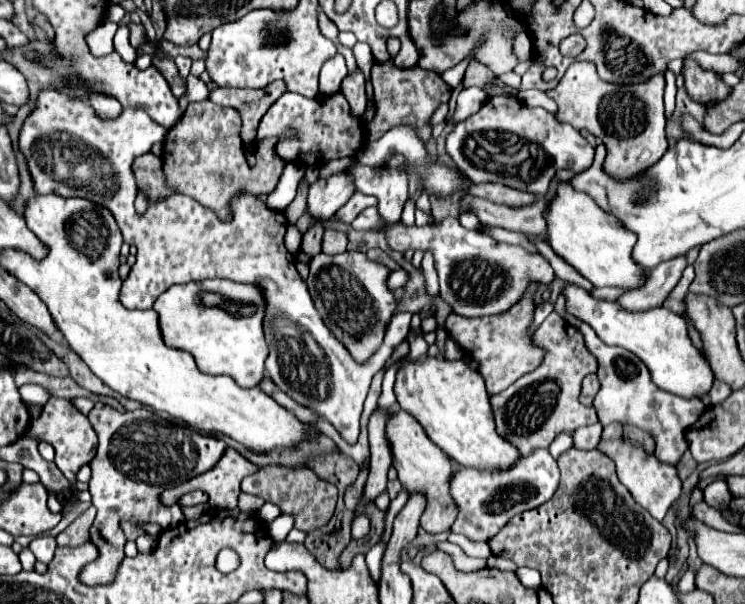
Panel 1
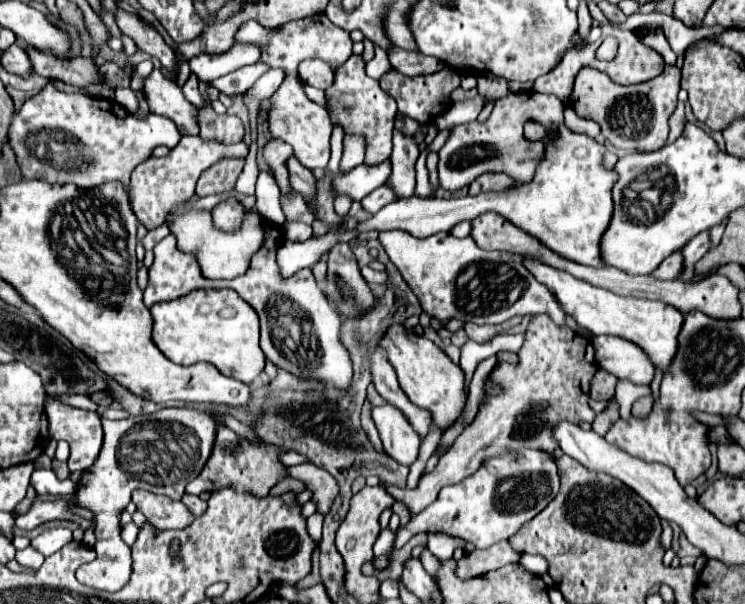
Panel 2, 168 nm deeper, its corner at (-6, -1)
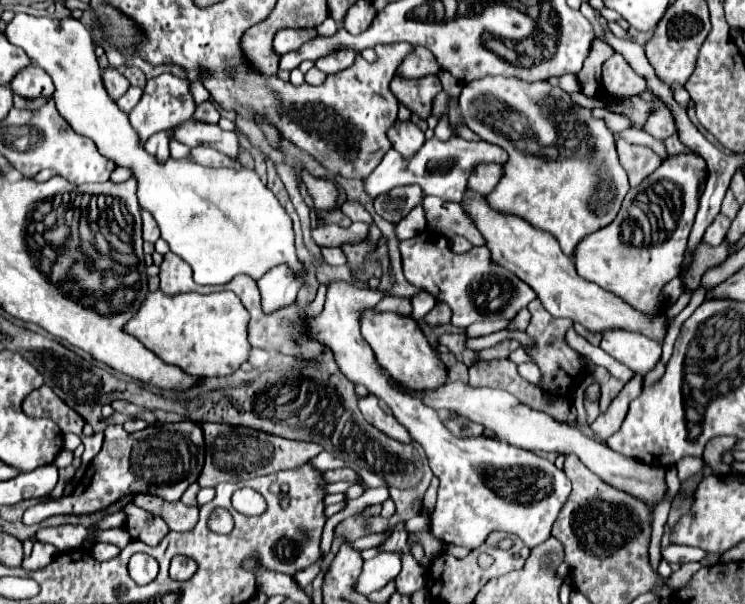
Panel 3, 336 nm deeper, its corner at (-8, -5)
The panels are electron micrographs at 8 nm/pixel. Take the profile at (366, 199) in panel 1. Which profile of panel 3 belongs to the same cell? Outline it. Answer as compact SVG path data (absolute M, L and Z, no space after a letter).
M399 186L375 198L375 212L391 224L399 224L415 206L421 204L421 200L423 190L419 190L419 186Z

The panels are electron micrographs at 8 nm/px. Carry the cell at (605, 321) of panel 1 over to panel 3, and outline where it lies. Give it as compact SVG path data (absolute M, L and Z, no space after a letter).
M465 190L463 200L461 200L463 212L469 214L471 222L475 228L483 234L485 246L491 252L491 260L507 270L511 270L519 280L529 284L545 310L555 316L555 318L571 318L573 322L581 322L587 330L591 332L603 332L609 328L627 328L627 330L637 330L643 332L645 336L663 342L667 334L667 316L647 316L643 312L631 310L629 304L625 304L621 298L615 294L603 290L601 286L583 280L579 274L575 274L575 266L571 258L567 258L559 242L547 234L545 230L539 230L531 226L527 220L515 216L515 214L505 214L487 204L487 198L481 194L475 194L473 190Z

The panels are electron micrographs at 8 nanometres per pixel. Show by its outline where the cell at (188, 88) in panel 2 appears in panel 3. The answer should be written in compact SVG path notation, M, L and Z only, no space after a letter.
M203 102L203 104L197 106L193 118L201 120L201 122L207 122L207 124L217 124L219 122L219 112L213 106L213 102Z

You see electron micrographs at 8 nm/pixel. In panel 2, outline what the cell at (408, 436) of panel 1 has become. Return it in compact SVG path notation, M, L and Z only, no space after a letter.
M385 404L373 408L373 422L379 430L387 454L401 464L411 466L417 460L421 436L413 430L413 426L409 426L405 414L401 414L401 410L395 406Z

